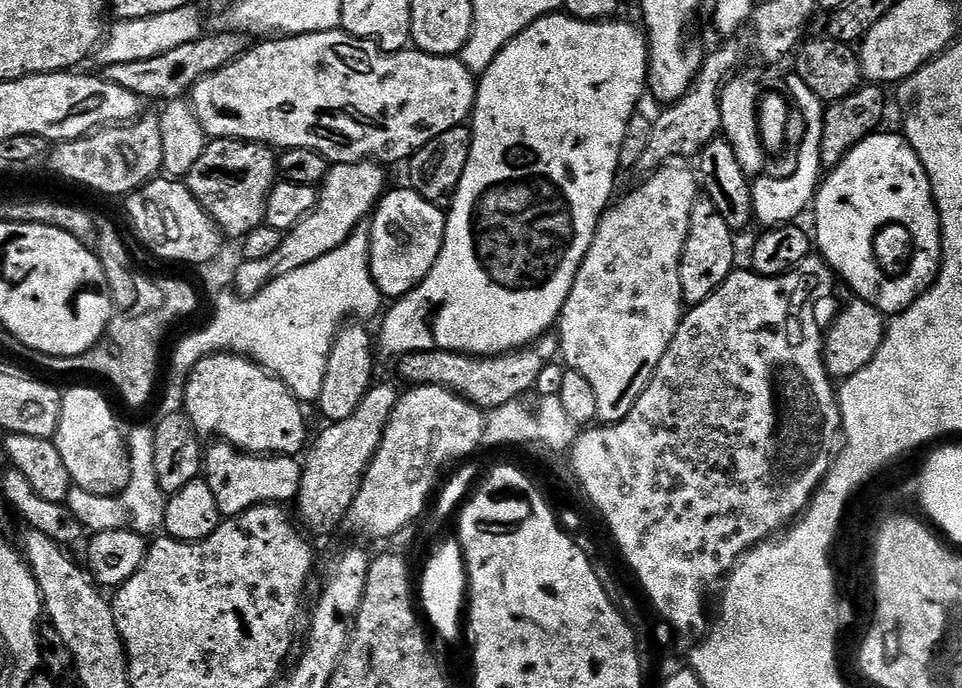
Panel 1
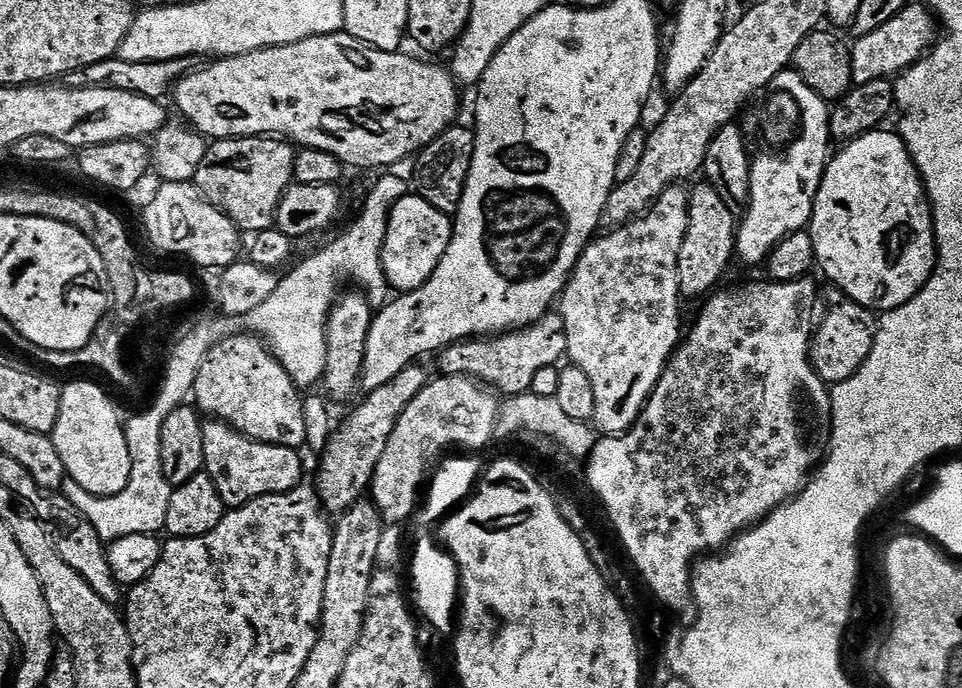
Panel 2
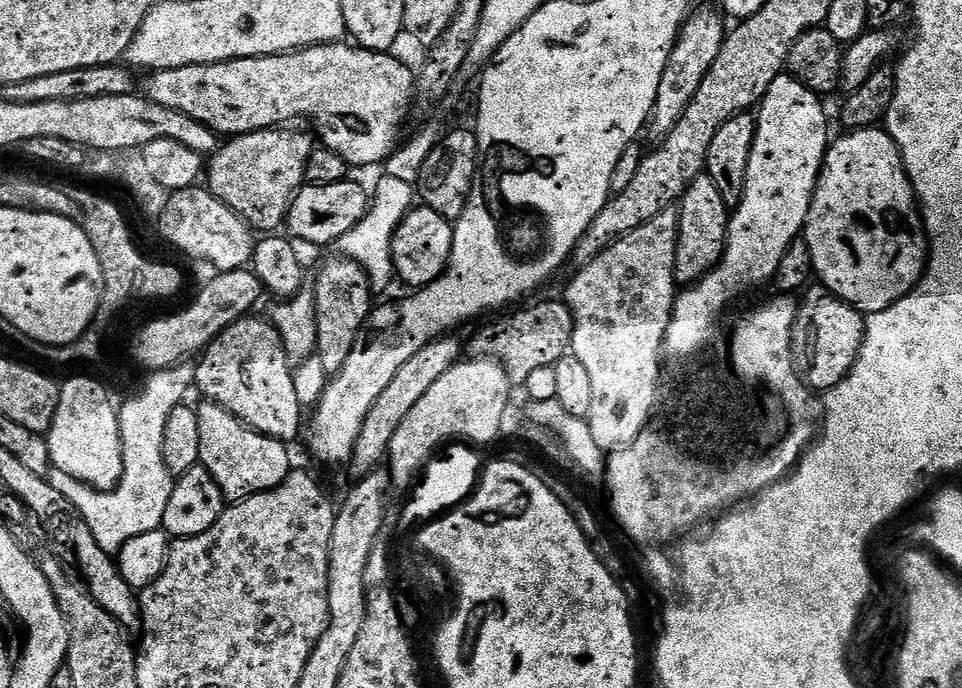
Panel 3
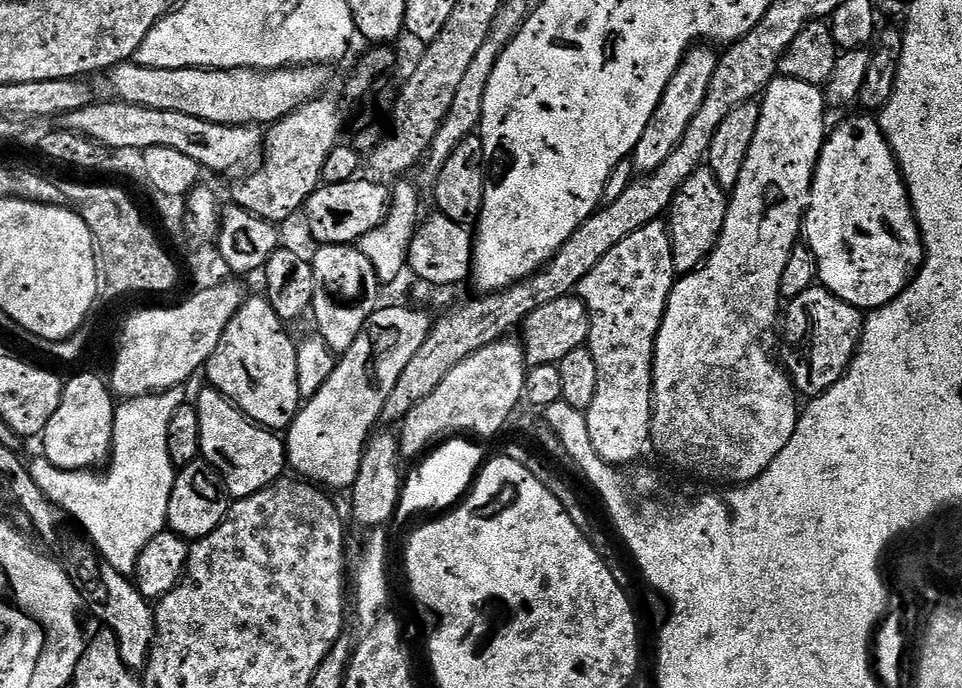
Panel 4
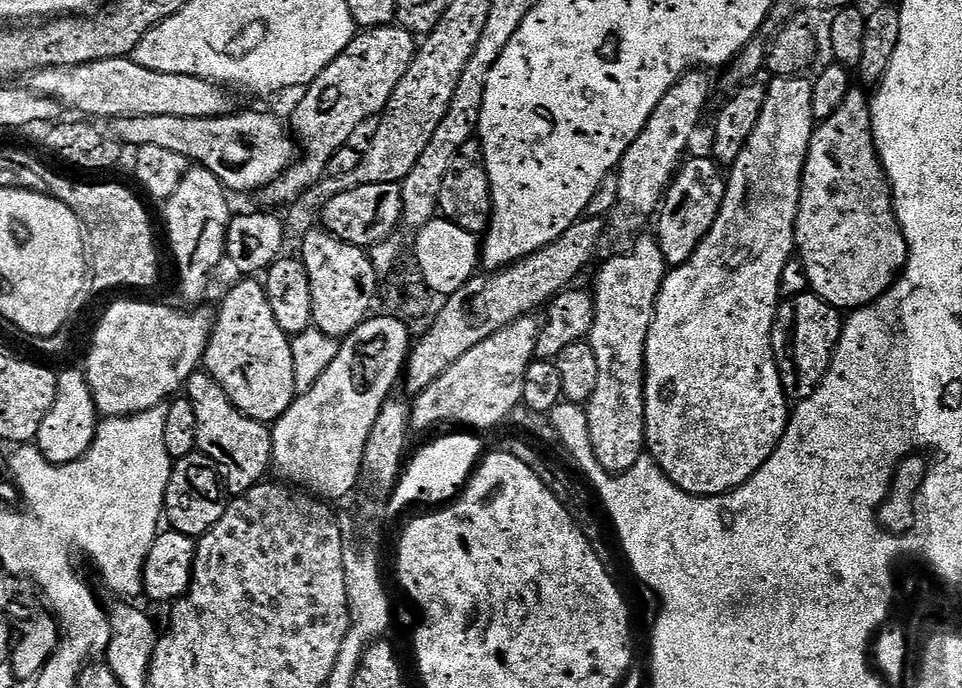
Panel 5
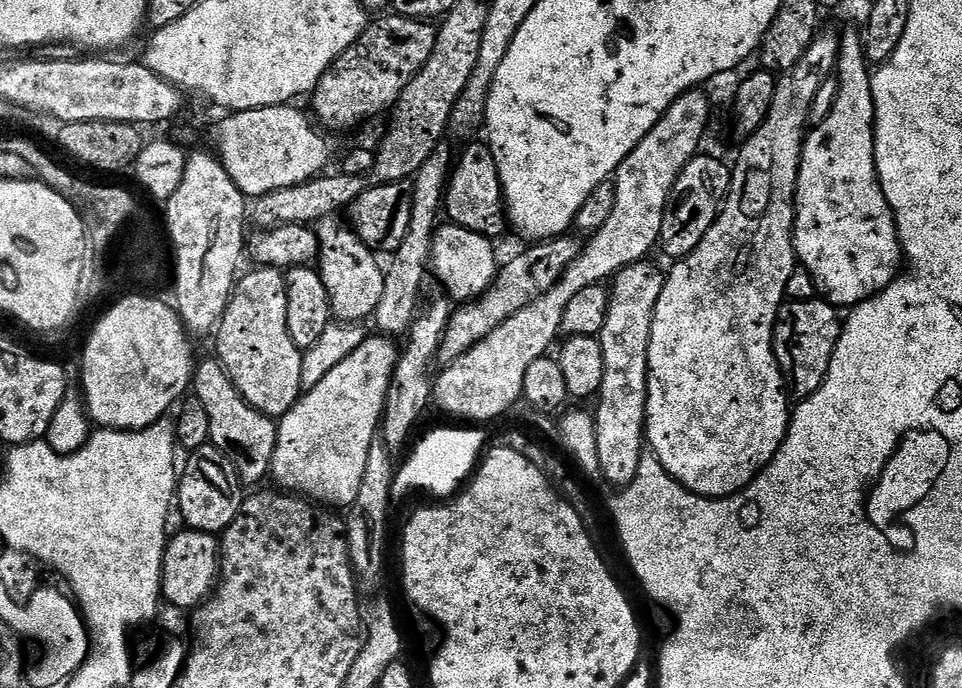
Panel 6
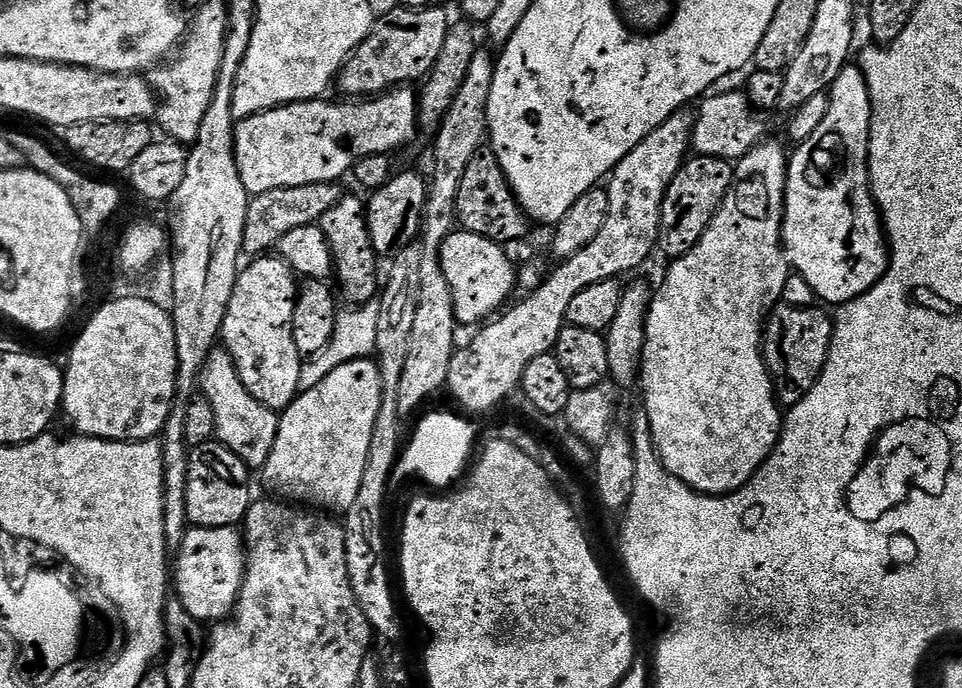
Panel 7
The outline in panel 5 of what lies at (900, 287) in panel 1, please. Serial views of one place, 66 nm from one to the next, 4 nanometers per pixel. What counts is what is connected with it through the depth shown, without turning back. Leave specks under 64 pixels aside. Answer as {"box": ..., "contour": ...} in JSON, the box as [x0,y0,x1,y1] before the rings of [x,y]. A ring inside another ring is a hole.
{"box":[796,90,908,310],"contour":[[[856,90],[849,91],[848,97],[842,102],[842,106],[838,106],[838,110],[834,110],[831,116],[827,117],[812,133],[812,144],[808,147],[808,160],[804,163],[804,191],[800,193],[800,213],[796,219],[796,242],[799,259],[804,261],[804,268],[808,271],[811,291],[815,292],[817,296],[824,297],[834,307],[841,310],[864,308],[867,304],[875,302],[879,296],[883,296],[896,283],[907,265],[908,242],[896,217],[892,188],[888,185],[888,178],[880,164],[880,153],[876,151],[876,139],[872,133],[872,106],[869,97],[867,95],[864,97],[862,93],[856,92]]]}

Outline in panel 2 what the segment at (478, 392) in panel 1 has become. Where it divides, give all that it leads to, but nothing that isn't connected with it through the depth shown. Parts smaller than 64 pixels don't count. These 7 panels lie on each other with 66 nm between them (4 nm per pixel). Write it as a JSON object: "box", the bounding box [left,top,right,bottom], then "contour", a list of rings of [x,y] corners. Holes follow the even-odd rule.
{"box":[438,310,567,398],"contour":[[[550,310],[526,328],[496,334],[491,338],[473,338],[449,344],[439,353],[438,372],[440,376],[466,376],[507,398],[530,392],[531,382],[537,377],[538,370],[557,367],[561,363],[559,360],[563,361],[567,355],[566,322],[562,322],[559,311]]]}

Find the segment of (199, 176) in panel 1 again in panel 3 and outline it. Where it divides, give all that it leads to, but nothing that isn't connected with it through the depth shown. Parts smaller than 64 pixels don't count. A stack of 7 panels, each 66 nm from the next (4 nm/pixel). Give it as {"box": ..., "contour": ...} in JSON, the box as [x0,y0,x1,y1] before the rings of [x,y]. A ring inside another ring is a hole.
{"box":[206,126,314,234],"contour":[[[288,126],[263,128],[229,139],[211,153],[206,164],[206,187],[228,208],[247,220],[260,234],[276,234],[285,227],[292,199],[308,178],[314,140]]]}

